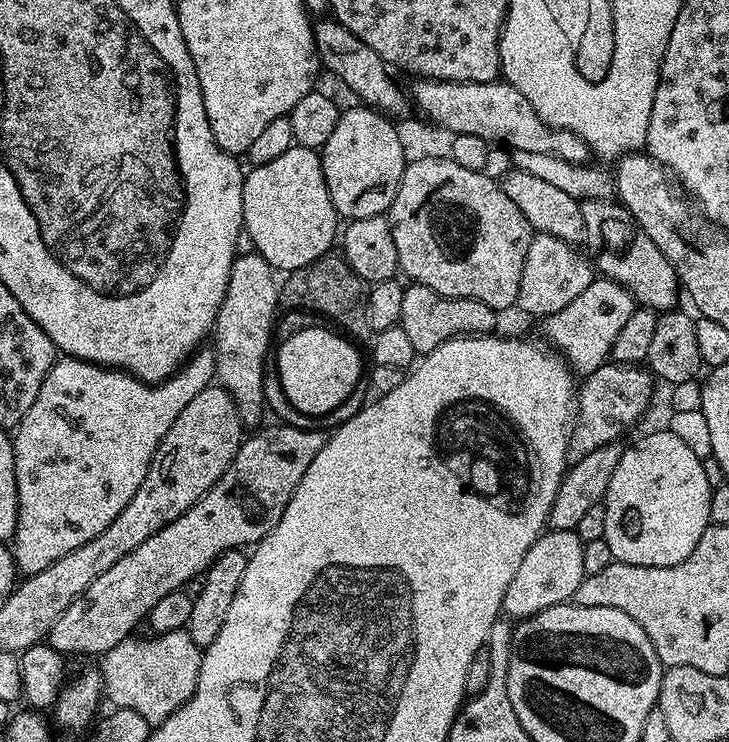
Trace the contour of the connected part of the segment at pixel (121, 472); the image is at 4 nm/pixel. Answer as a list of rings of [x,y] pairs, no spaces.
[[[212,350],[204,351],[193,351],[187,363],[181,366],[173,376],[168,377],[167,380],[161,380],[158,384],[147,384],[129,372],[121,372],[118,368],[106,368],[102,364],[91,364],[73,356],[57,359],[56,363],[52,365],[52,369],[48,371],[42,382],[42,390],[38,390],[38,398],[34,398],[34,406],[30,406],[30,410],[26,410],[22,422],[16,425],[12,436],[14,474],[16,475],[16,533],[12,536],[10,547],[12,557],[16,559],[17,569],[24,576],[33,576],[38,574],[38,570],[46,570],[46,566],[50,566],[54,562],[58,562],[58,558],[70,554],[70,550],[78,550],[78,546],[90,542],[90,538],[98,538],[98,534],[102,534],[102,530],[106,530],[106,526],[110,526],[110,522],[114,522],[114,518],[118,518],[118,514],[122,514],[122,510],[126,510],[130,498],[134,498],[138,486],[142,486],[142,478],[146,478],[146,470],[150,470],[150,462],[154,458],[162,438],[166,438],[166,430],[170,430],[170,426],[174,426],[174,418],[178,418],[178,414],[182,414],[182,409],[197,394],[202,394],[204,388],[213,383],[216,375],[216,353]]]

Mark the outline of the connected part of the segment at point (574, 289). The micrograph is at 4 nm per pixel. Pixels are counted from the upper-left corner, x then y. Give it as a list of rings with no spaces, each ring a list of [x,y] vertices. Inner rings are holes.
[[[536,232],[530,242],[530,250],[526,250],[526,262],[522,266],[522,282],[518,286],[516,299],[518,308],[528,316],[543,318],[558,314],[562,306],[570,306],[570,302],[574,302],[574,298],[578,298],[578,294],[582,294],[582,290],[586,290],[586,286],[590,286],[590,282],[594,279],[594,265],[591,259],[583,251],[580,251],[581,253],[576,251],[580,250],[550,234]]]

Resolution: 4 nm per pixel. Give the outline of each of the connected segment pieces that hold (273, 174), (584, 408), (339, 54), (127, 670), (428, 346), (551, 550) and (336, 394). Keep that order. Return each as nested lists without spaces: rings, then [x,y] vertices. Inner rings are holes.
[[[293,146],[286,154],[274,158],[274,162],[257,164],[244,177],[242,186],[243,231],[252,240],[252,247],[277,273],[287,274],[306,266],[320,257],[329,255],[332,243],[337,243],[338,217],[334,202],[330,202],[330,190],[326,190],[326,178],[322,174],[322,162],[315,148]]]
[[[609,362],[583,377],[578,384],[574,419],[568,433],[568,458],[575,462],[599,447],[619,441],[631,424],[644,416],[652,400],[654,377],[647,367]]]
[[[335,18],[317,19],[312,25],[312,33],[321,65],[325,69],[329,68],[360,99],[357,101],[361,105],[375,108],[377,112],[385,113],[392,118],[403,114],[404,100],[406,104],[405,89],[403,92],[388,77],[389,65],[384,63],[381,56],[374,54],[374,50],[370,50],[370,46],[366,46],[366,42],[362,42],[362,38],[350,34],[350,30],[342,27]]]
[[[164,630],[159,634],[152,634],[149,640],[139,640],[139,635],[133,634],[128,639],[118,642],[114,650],[104,653],[99,661],[102,692],[105,697],[113,700],[116,708],[134,710],[140,714],[151,726],[158,725],[174,710],[181,708],[194,694],[194,686],[198,682],[198,670],[200,669],[201,645],[190,638],[186,630]]]
[[[409,283],[402,294],[402,314],[399,327],[406,330],[410,343],[418,354],[433,352],[442,342],[456,336],[487,336],[495,333],[497,309],[486,306],[474,298],[450,298],[430,290],[430,286]]]
[[[548,530],[540,535],[534,546],[526,550],[526,558],[522,558],[518,574],[514,574],[514,579],[510,581],[504,599],[503,615],[513,616],[513,621],[519,622],[550,606],[571,601],[585,577],[582,570],[583,549],[584,541],[578,539],[575,531]]]
[[[304,328],[276,352],[274,371],[282,382],[282,390],[289,402],[307,416],[327,417],[339,404],[346,402],[362,379],[360,352],[351,344],[353,341],[328,328]]]

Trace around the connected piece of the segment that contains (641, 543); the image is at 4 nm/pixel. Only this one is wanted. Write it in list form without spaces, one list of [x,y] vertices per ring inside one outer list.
[[[652,432],[625,447],[621,461],[611,475],[602,501],[606,510],[604,538],[610,546],[613,561],[630,566],[665,564],[672,566],[698,546],[698,538],[710,527],[710,498],[713,484],[706,478],[704,460],[695,456],[672,432]]]

